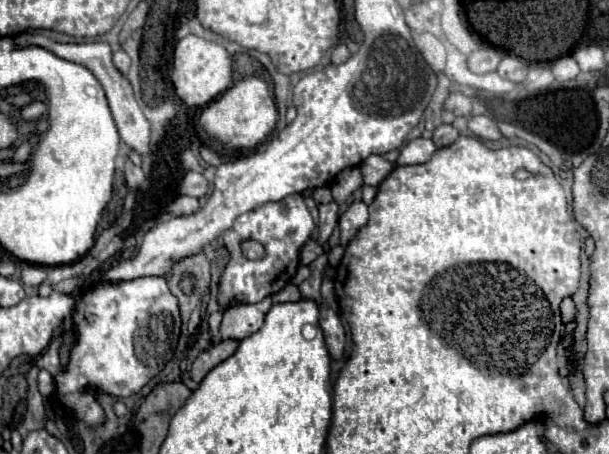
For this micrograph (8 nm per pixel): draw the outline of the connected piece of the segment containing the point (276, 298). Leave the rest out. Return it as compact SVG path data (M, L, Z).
M287 284L283 290L279 290L277 294L273 294L271 298L274 304L295 302L295 300L299 300L299 298L301 298L301 294L299 294L299 290L297 290L297 286L295 286L295 284Z

